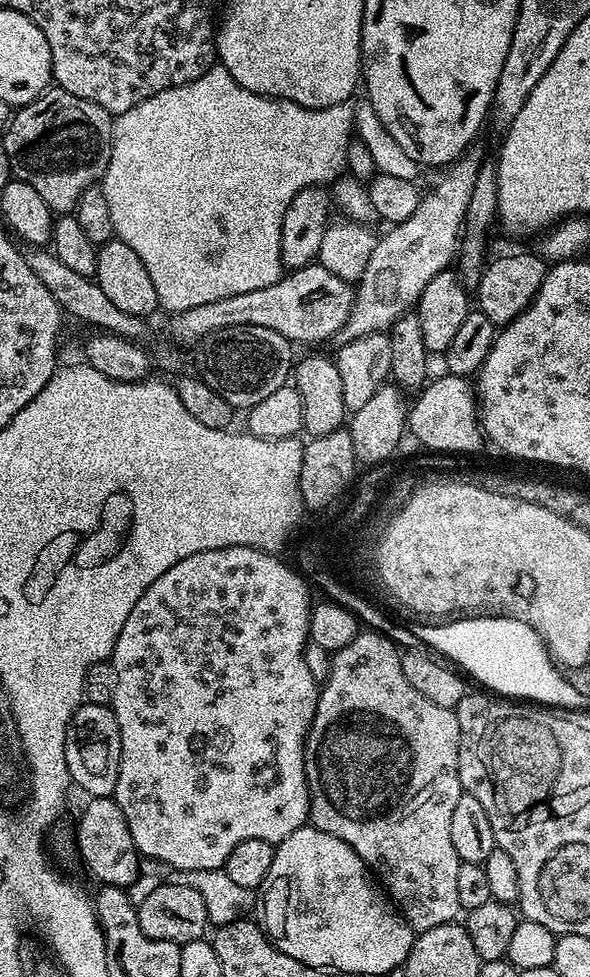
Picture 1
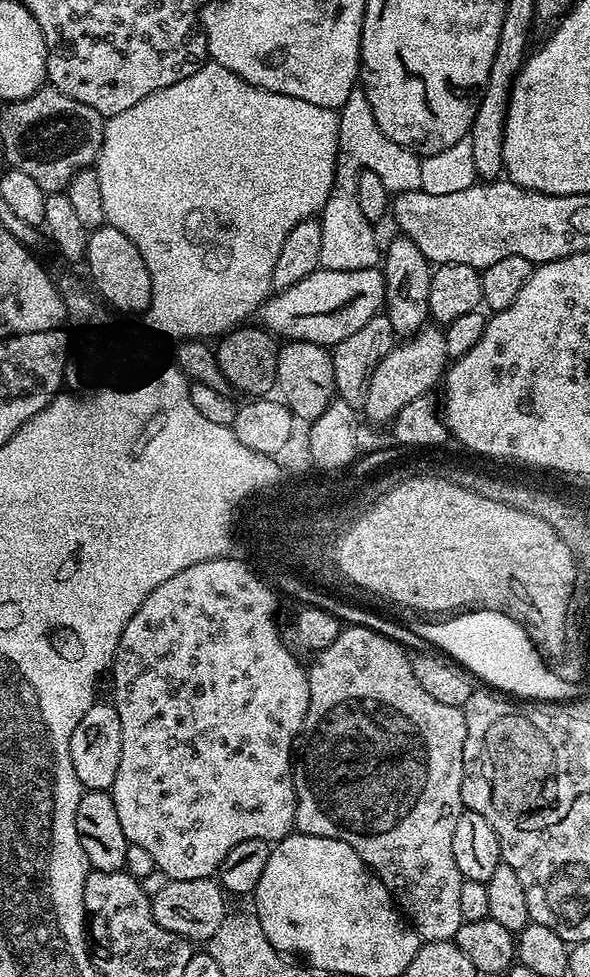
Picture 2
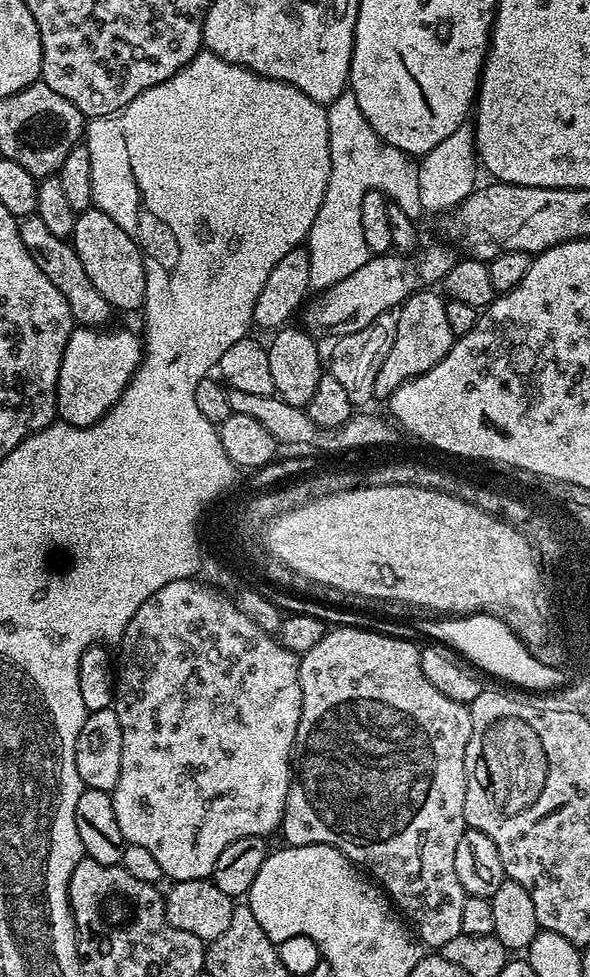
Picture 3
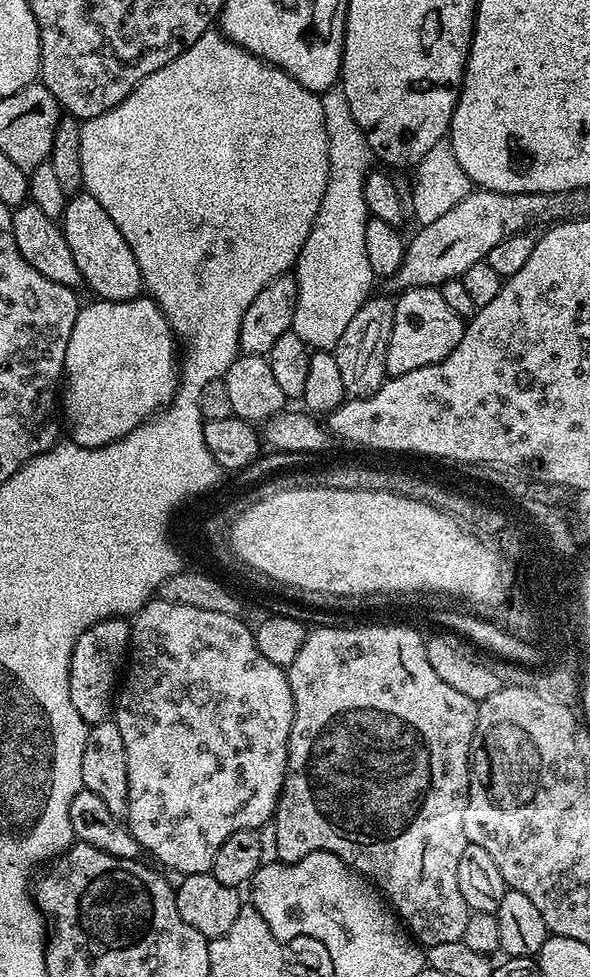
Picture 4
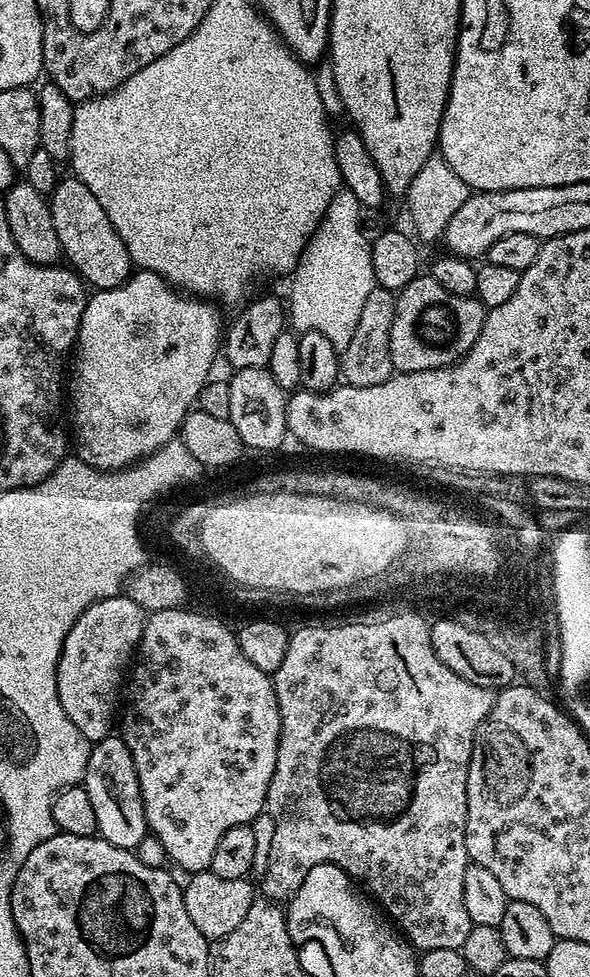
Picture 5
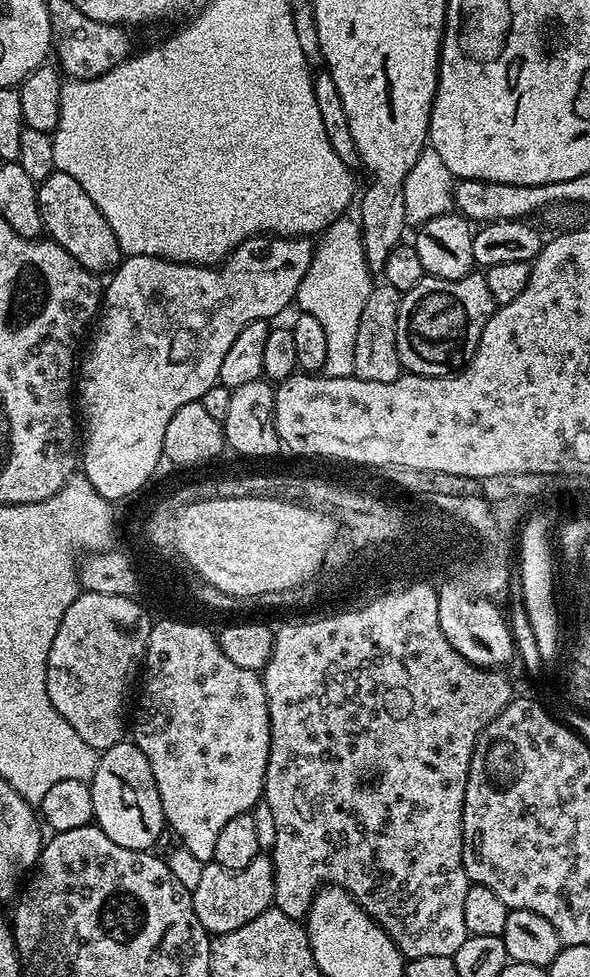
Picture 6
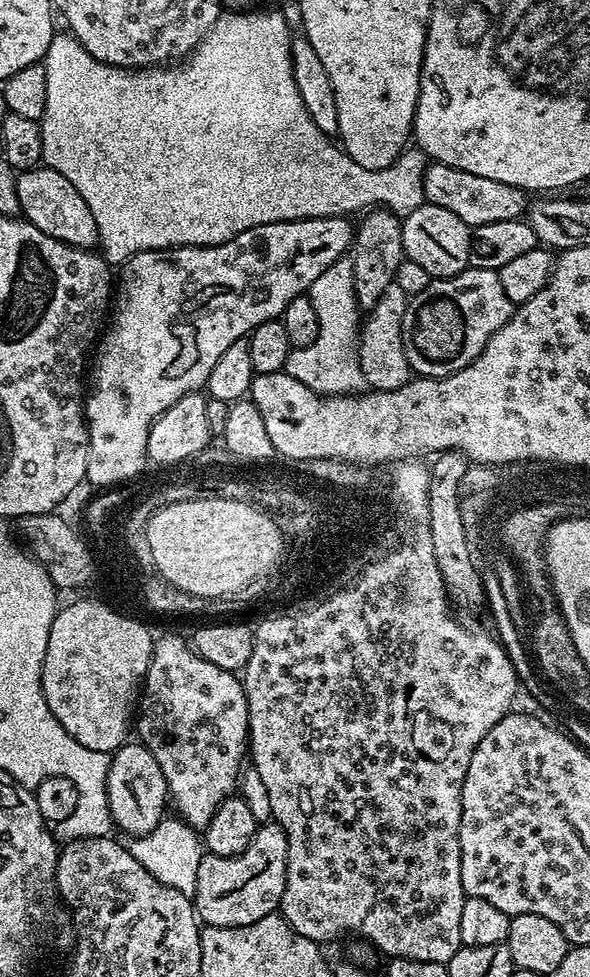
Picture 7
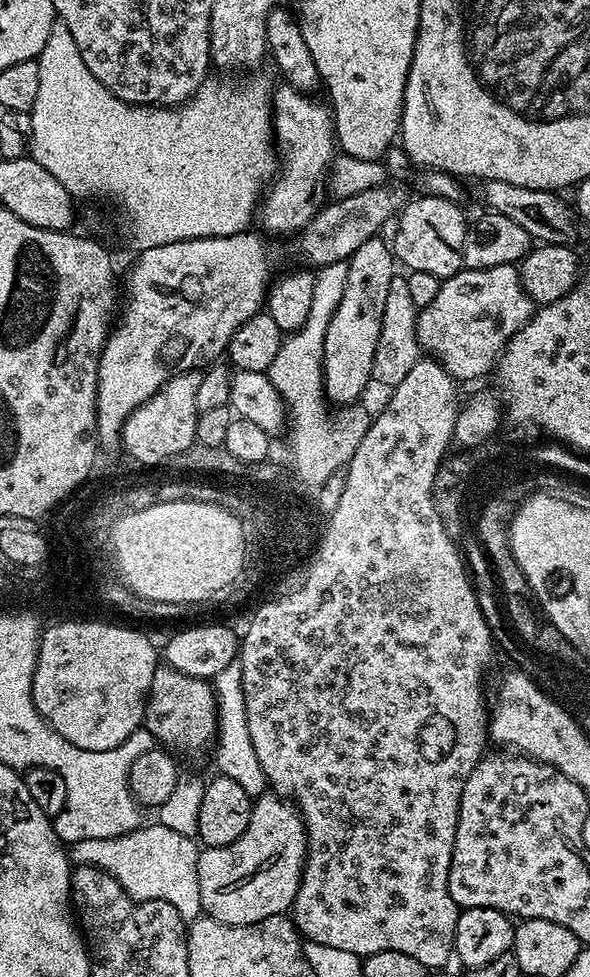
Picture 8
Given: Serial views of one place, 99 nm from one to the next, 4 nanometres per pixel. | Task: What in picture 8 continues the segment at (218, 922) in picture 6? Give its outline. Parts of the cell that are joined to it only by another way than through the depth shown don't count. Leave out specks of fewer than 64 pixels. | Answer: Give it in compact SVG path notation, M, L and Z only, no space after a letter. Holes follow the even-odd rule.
M275 794L255 797L250 826L230 846L204 848L198 856L198 885L203 915L230 926L285 915L298 894L308 853L308 831L295 804Z

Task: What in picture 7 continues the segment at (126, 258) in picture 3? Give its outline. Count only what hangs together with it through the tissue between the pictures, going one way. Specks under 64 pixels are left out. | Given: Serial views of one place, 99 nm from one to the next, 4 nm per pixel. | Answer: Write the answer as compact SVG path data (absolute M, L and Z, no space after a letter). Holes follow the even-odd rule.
M47 166L31 168L28 172L17 175L16 185L20 216L34 226L38 226L42 234L50 234L50 238L58 238L58 242L66 242L75 248L92 250L99 245L98 222L94 222L94 214L90 214L90 206L86 206L82 194L74 190L74 182L62 178L58 170Z

